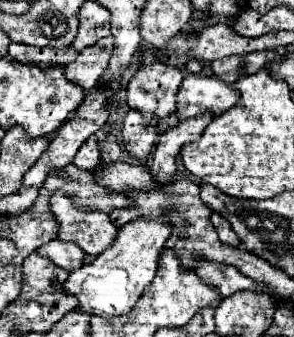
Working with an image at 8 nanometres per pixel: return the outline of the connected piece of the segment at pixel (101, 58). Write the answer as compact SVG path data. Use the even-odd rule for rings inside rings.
M112 36L104 37L94 47L84 49L76 61L72 61L70 65L64 65L66 79L80 85L84 89L84 95L94 93L94 89L98 87L98 79L108 65L112 49L114 49Z

